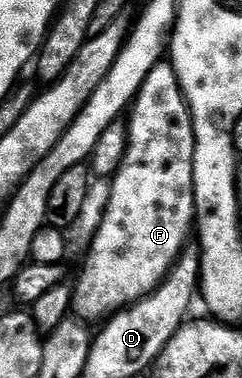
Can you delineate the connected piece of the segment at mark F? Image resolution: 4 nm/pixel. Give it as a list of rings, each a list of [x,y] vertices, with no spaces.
[[[164,60],[146,76],[131,107],[128,153],[111,179],[112,199],[104,210],[104,223],[92,238],[88,259],[80,270],[80,279],[74,282],[74,314],[77,319],[107,319],[133,302],[148,297],[172,273],[173,266],[185,253],[188,233],[193,233],[196,222],[194,196],[194,124],[188,101],[180,87],[174,68]]]

